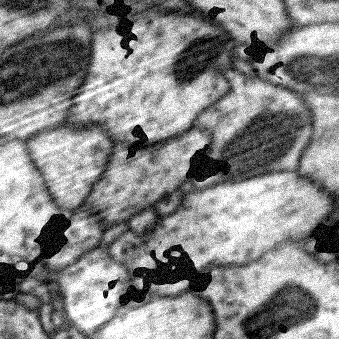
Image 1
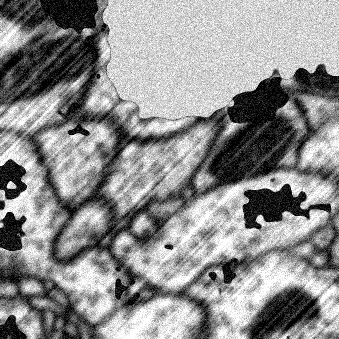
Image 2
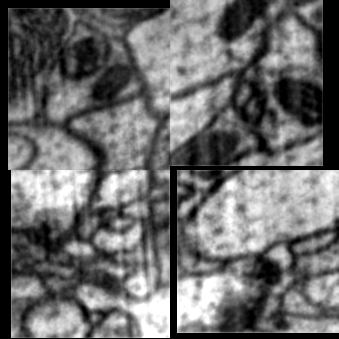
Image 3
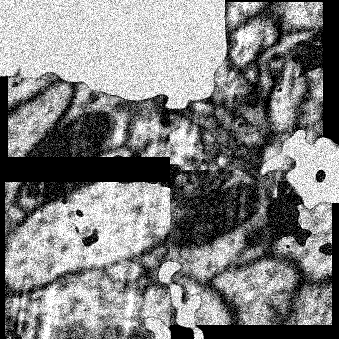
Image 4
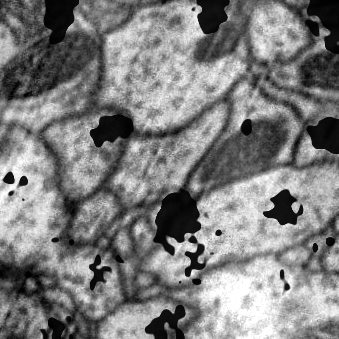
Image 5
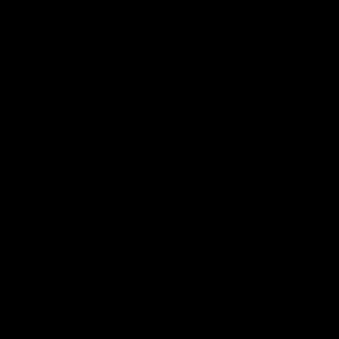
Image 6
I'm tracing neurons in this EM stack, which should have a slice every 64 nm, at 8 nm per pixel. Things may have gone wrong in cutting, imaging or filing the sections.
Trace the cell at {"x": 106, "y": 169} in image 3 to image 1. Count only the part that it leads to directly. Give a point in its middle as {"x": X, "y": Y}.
{"x": 73, "y": 159}

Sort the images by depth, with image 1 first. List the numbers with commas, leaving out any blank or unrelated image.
1, 2, 5, 4, 3

